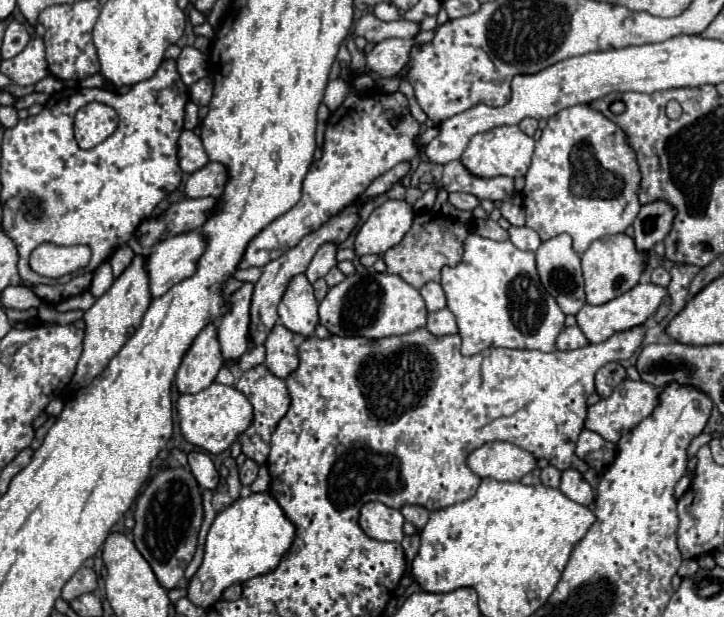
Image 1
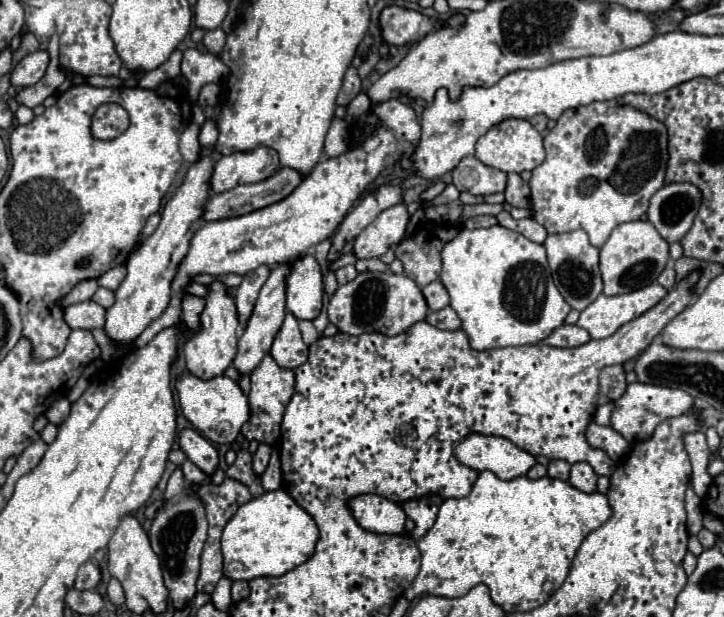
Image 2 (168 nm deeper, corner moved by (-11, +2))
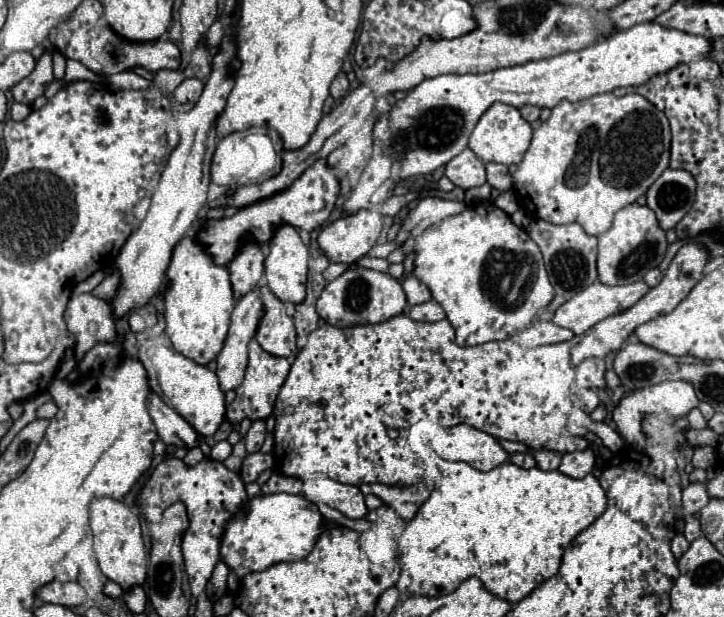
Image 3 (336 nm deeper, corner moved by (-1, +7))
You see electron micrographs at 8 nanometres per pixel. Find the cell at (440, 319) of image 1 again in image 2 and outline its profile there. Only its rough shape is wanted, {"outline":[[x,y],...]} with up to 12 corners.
{"outline":[[451,307],[429,311],[425,321],[437,329],[461,329]]}

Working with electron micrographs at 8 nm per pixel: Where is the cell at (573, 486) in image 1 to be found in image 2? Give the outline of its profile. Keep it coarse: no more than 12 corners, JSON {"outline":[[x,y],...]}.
{"outline":[[589,463],[571,467],[569,483],[583,493],[597,491],[597,475]]}

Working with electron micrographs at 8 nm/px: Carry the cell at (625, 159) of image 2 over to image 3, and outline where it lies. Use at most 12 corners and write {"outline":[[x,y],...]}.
{"outline":[[641,94],[563,100],[513,174],[521,208],[601,236],[669,168]]}

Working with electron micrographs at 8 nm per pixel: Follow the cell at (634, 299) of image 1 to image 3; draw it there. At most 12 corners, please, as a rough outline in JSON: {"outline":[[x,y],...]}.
{"outline":[[593,282],[555,310],[553,324],[583,334],[629,310],[645,282]]}

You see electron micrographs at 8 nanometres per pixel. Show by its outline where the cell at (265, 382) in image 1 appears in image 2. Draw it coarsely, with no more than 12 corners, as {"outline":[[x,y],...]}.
{"outline":[[271,355],[251,373],[251,417],[241,433],[275,445],[295,373]]}

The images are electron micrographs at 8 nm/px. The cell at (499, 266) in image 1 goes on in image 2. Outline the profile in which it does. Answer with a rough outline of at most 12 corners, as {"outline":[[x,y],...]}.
{"outline":[[461,229],[441,283],[475,351],[543,341],[571,311],[545,247]]}

